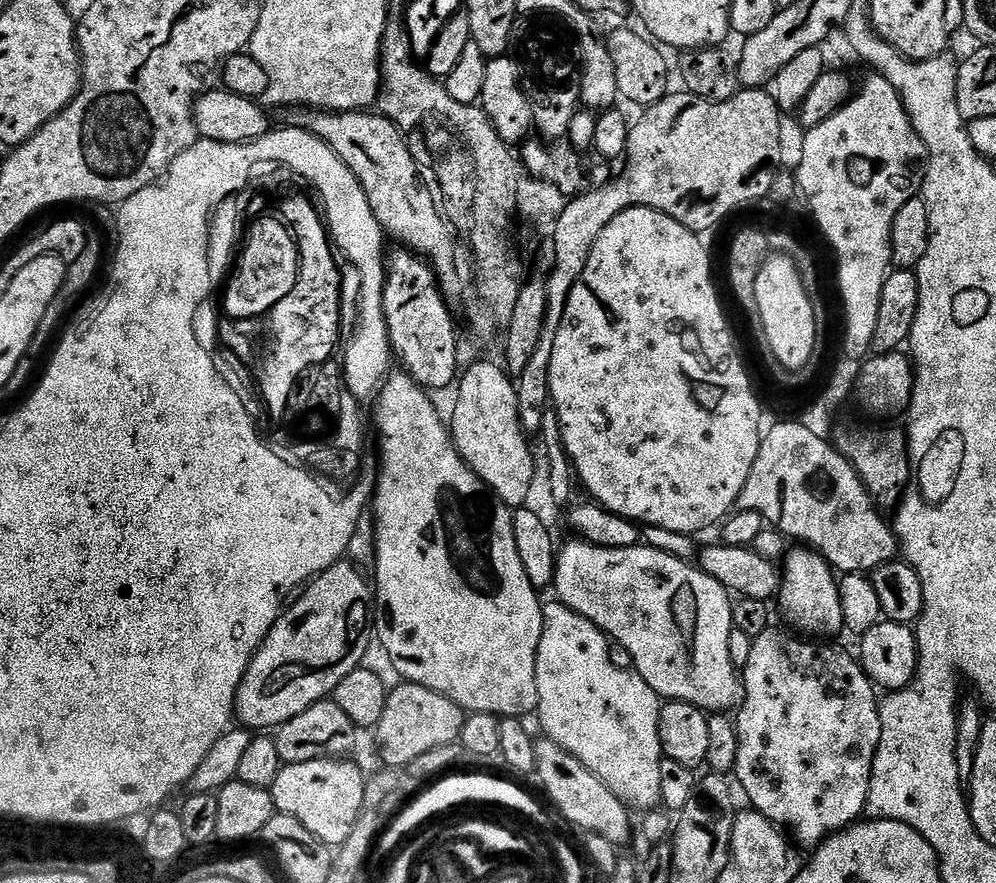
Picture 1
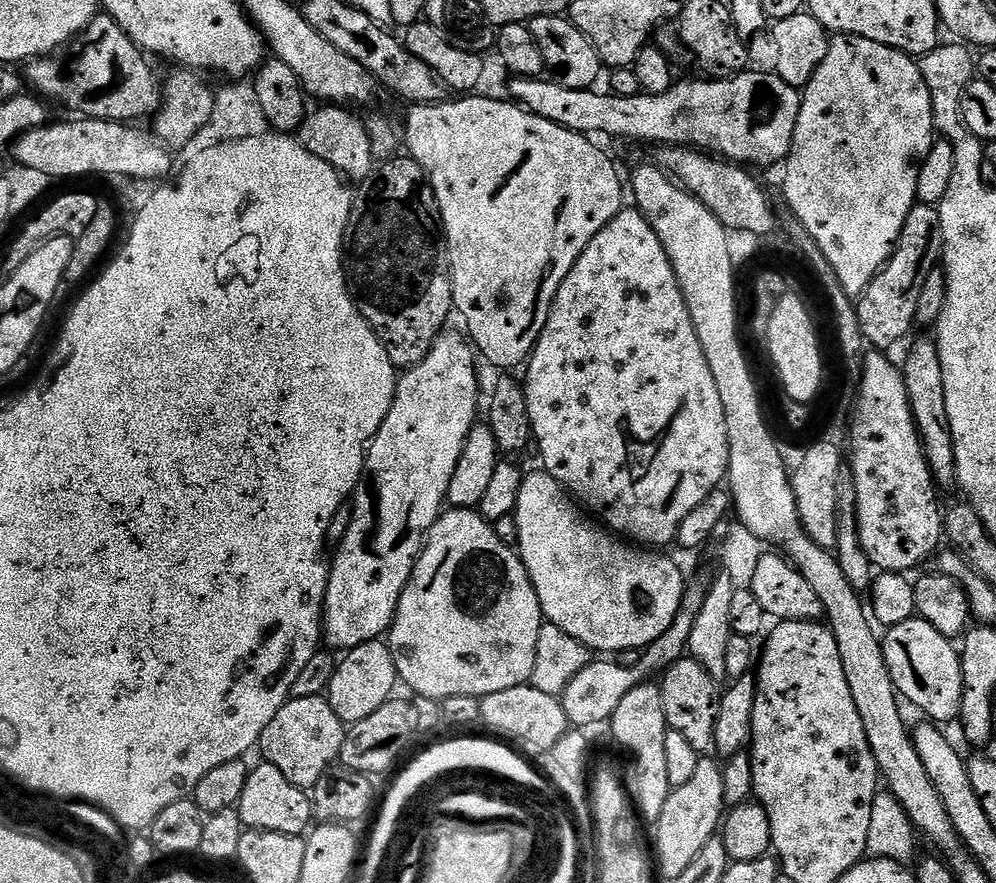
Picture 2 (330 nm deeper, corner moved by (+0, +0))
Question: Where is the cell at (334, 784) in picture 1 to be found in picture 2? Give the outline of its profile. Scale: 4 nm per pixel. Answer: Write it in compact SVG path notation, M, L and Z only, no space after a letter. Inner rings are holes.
M260 762L257 768L253 767L249 771L238 811L245 829L257 832L304 836L314 824L311 795L305 789L294 786L290 778L286 778L286 774L278 770L278 766L267 762Z

